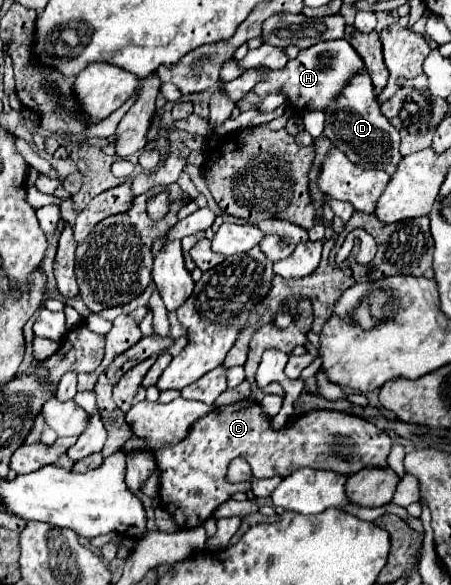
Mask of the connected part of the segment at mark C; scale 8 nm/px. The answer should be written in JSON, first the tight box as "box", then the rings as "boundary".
{"box":[153,399,391,529],"boundary":[[[245,399],[227,407],[217,407],[201,417],[181,443],[169,445],[153,453],[153,457],[161,471],[161,505],[173,511],[179,527],[191,529],[207,521],[233,493],[247,493],[251,489],[251,481],[227,481],[227,467],[235,457],[247,459],[255,479],[273,475],[287,477],[299,467],[325,469],[349,477],[365,467],[387,467],[389,451],[391,437],[365,419],[339,411],[309,411],[293,417],[289,427],[285,425],[281,431],[273,431],[271,419],[261,411],[261,405]]]}

